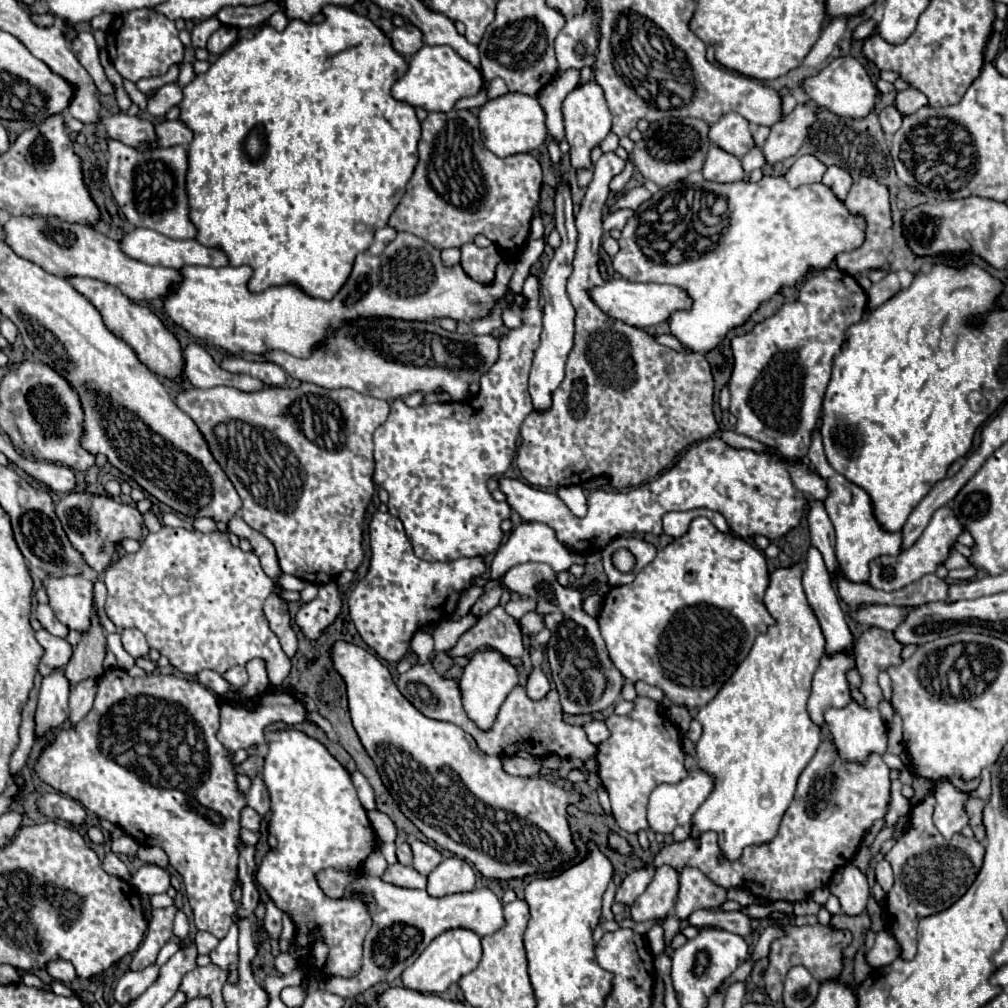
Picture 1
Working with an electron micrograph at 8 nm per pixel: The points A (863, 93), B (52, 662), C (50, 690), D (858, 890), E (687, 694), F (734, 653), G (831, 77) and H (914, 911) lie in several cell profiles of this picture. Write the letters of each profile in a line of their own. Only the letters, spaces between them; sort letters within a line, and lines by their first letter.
A G
B
C
D
E F
H

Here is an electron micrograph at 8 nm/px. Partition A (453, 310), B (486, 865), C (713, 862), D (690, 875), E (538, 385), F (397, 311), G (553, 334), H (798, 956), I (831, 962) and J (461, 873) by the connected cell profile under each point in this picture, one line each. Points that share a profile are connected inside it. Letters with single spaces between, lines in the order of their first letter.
A F
B
C
D
E G
H I
J

